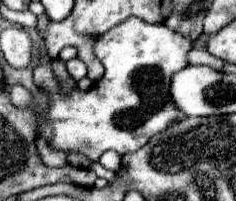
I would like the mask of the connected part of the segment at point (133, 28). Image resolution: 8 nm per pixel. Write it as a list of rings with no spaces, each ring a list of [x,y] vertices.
[[[128,17],[95,41],[94,53],[105,68],[103,77],[90,91],[81,92],[76,87],[68,94],[60,91],[46,47],[42,47],[42,63],[34,69],[34,81],[40,90],[47,92],[49,107],[40,115],[38,137],[44,137],[52,149],[64,153],[80,151],[92,161],[98,161],[108,149],[120,155],[134,153],[150,137],[172,127],[174,121],[186,119],[174,101],[170,101],[170,77],[188,65],[190,47],[192,43],[186,37],[174,33],[164,23],[146,23],[138,17]]]

